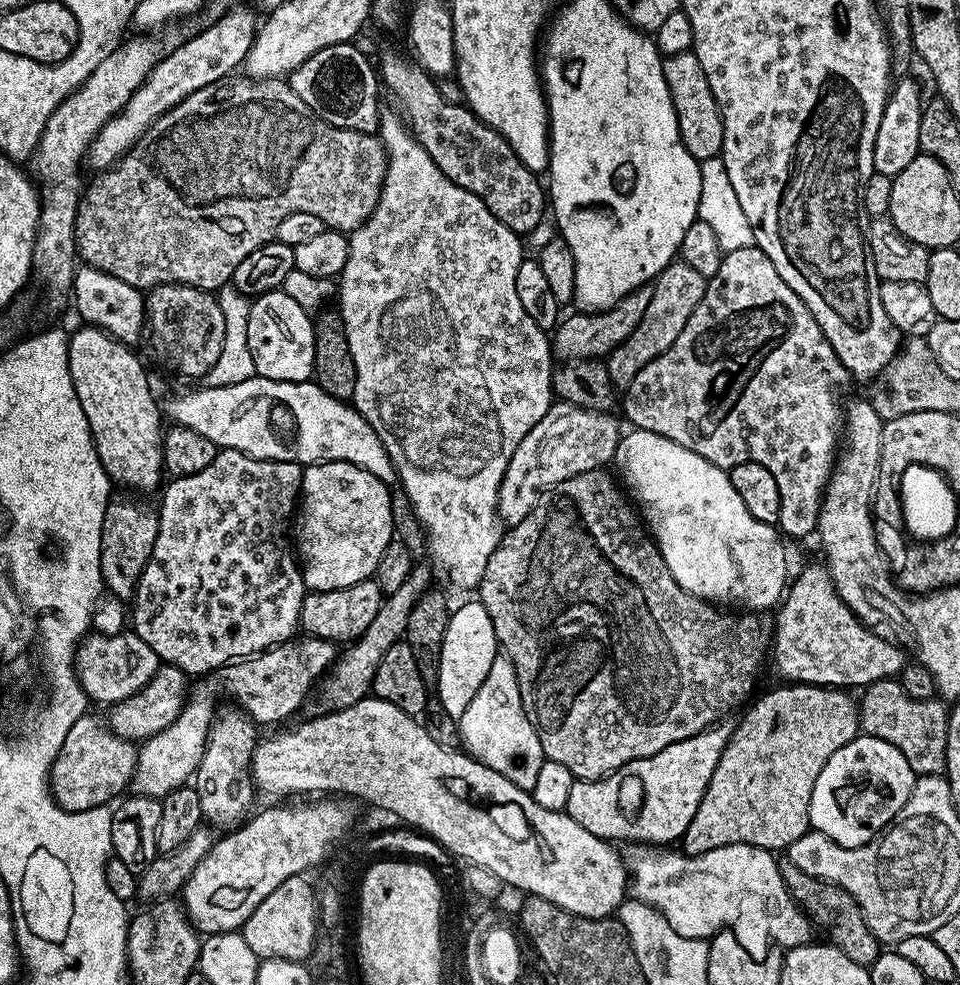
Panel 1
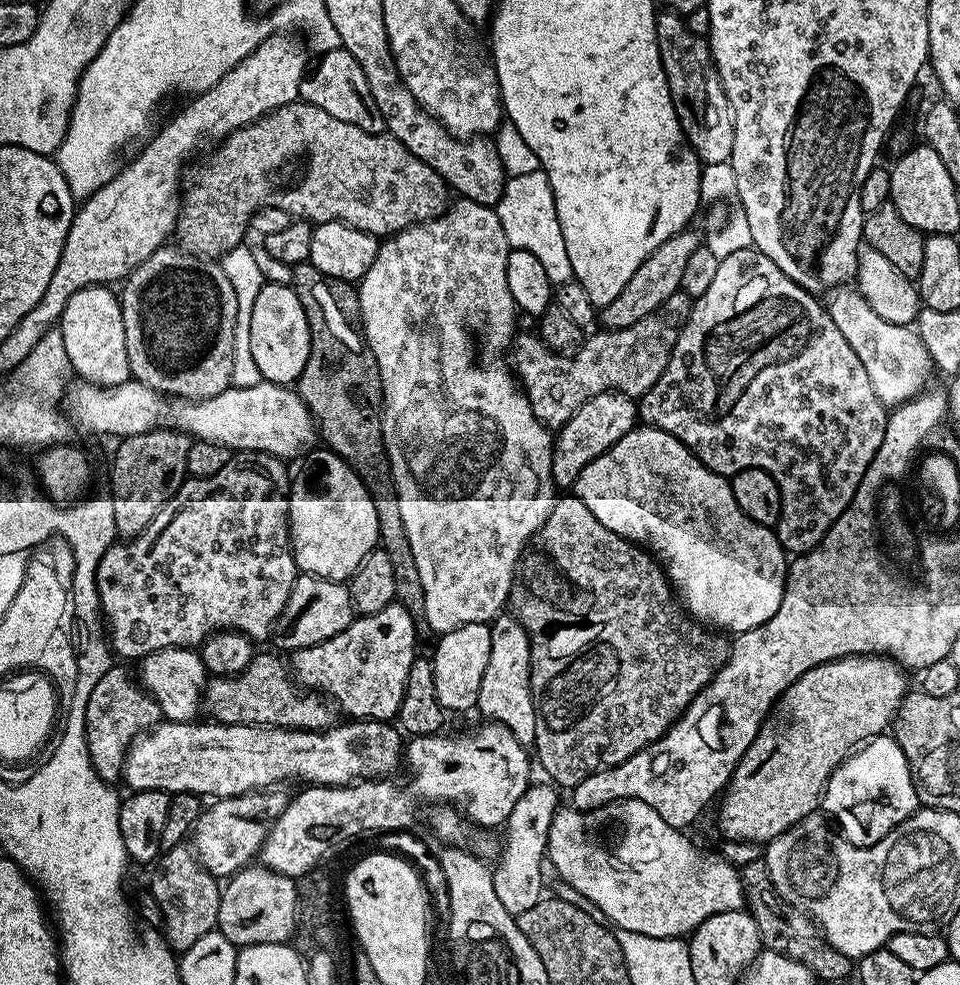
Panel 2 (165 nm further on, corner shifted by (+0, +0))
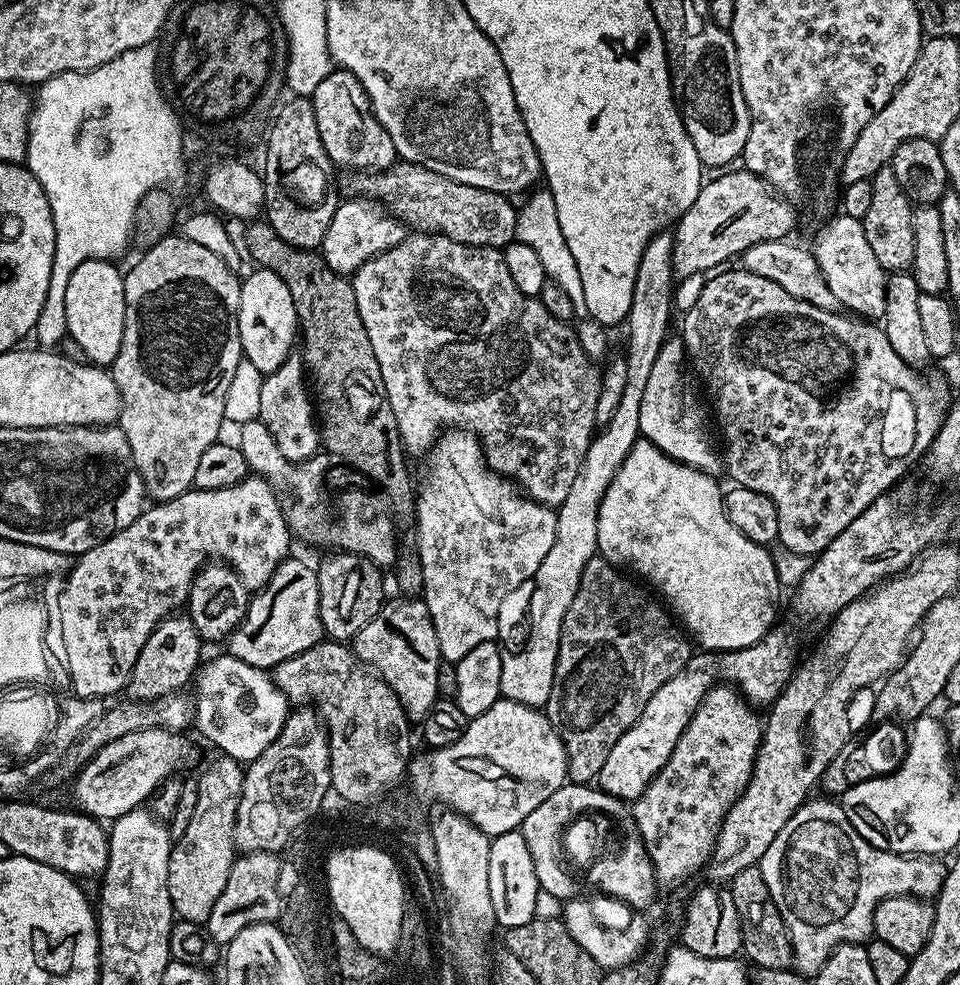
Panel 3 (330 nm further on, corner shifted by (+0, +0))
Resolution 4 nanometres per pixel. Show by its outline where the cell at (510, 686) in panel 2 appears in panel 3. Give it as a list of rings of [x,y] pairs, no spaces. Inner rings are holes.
[[[665,230],[657,232],[656,237],[646,246],[638,262],[638,274],[634,278],[634,294],[626,321],[628,351],[625,392],[614,416],[593,435],[592,444],[586,450],[586,458],[582,462],[582,470],[578,470],[578,478],[574,478],[570,494],[566,494],[566,502],[558,505],[554,546],[550,546],[550,554],[542,558],[542,566],[538,566],[530,584],[532,593],[528,596],[528,641],[517,652],[504,652],[500,695],[505,700],[522,702],[538,709],[543,709],[548,703],[550,690],[554,686],[554,670],[558,662],[566,610],[570,610],[570,602],[574,602],[584,567],[598,552],[596,539],[600,503],[614,474],[640,436],[638,414],[642,410],[642,390],[646,390],[654,358],[658,358],[658,350],[669,335],[668,319],[674,316],[673,291],[672,232]]]

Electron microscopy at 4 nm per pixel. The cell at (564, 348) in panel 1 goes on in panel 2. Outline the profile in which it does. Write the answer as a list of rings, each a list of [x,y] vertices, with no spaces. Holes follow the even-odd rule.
[[[692,231],[679,232],[666,242],[662,242],[662,246],[658,246],[658,250],[654,250],[654,254],[646,257],[642,266],[638,266],[638,270],[634,270],[634,275],[630,278],[630,282],[626,282],[622,294],[618,294],[618,298],[614,298],[614,302],[599,309],[598,320],[599,323],[604,323],[601,325],[605,329],[634,326],[634,322],[638,322],[640,319],[646,318],[646,314],[658,310],[658,306],[662,306],[662,302],[666,302],[666,298],[670,298],[670,294],[680,291],[686,262],[690,262],[690,254],[694,254],[694,250],[702,247],[702,236]]]

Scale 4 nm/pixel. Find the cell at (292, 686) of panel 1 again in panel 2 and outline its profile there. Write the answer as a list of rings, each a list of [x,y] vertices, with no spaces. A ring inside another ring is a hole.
[[[395,602],[378,610],[378,614],[357,615],[352,624],[334,634],[334,638],[291,653],[294,679],[301,689],[323,694],[345,712],[345,717],[395,721],[400,715],[402,694],[406,694],[410,666],[418,659],[416,624],[417,617]]]

